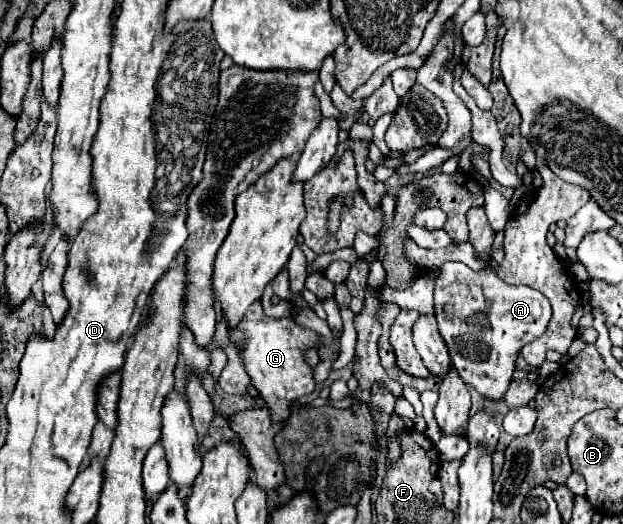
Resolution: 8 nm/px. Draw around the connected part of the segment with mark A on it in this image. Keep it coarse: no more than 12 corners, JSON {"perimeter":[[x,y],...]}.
{"perimeter":[[445,262],[435,318],[459,376],[503,400],[551,304]]}

